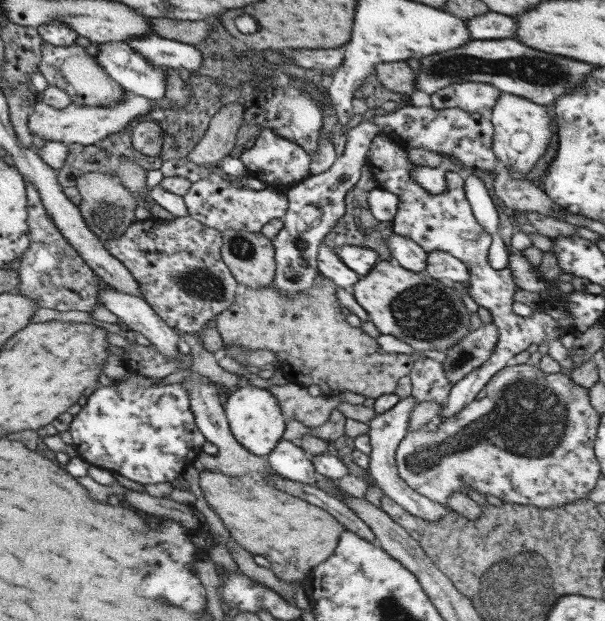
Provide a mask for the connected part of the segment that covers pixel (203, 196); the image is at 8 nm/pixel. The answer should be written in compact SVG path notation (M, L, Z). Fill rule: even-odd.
M219 170L191 184L183 198L190 217L221 233L227 229L260 232L272 219L282 219L289 206L286 188L265 187L263 190L238 188L224 180Z

